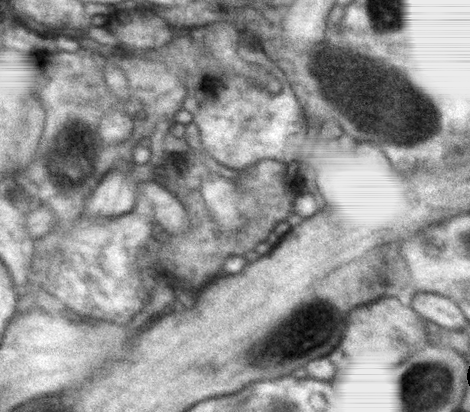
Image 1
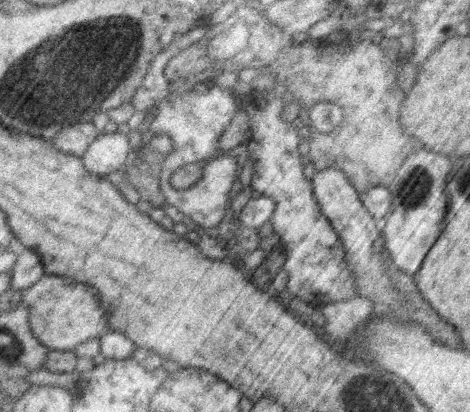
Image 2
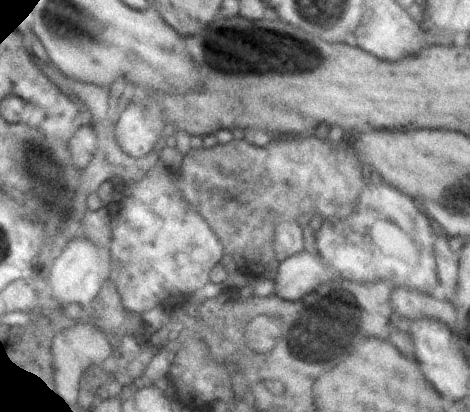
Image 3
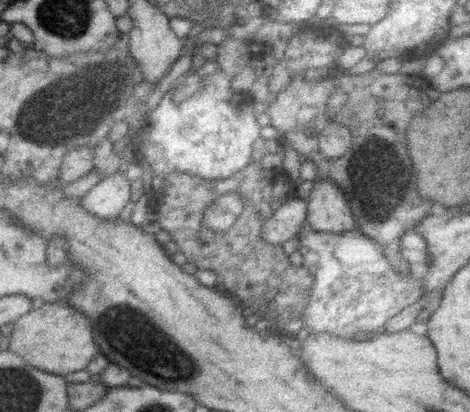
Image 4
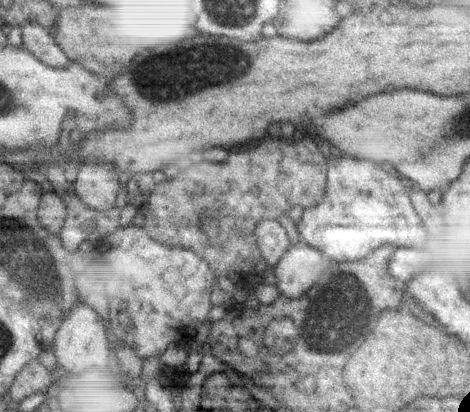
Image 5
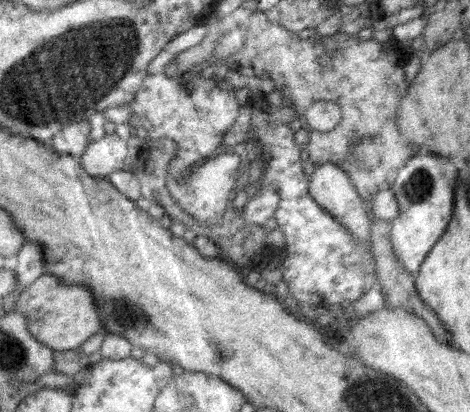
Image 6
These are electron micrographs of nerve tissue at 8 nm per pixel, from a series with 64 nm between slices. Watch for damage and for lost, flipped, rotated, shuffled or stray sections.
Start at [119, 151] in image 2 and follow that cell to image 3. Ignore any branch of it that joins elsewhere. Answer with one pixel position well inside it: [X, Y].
[139, 125]

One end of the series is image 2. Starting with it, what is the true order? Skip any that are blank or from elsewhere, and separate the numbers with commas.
2, 6, 1, 4, 5, 3

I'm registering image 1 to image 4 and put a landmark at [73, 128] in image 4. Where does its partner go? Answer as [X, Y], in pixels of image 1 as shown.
[378, 122]

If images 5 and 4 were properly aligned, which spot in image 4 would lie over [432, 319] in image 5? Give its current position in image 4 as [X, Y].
[468, 210]

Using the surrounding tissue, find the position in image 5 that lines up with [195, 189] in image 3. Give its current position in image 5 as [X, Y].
[171, 221]

